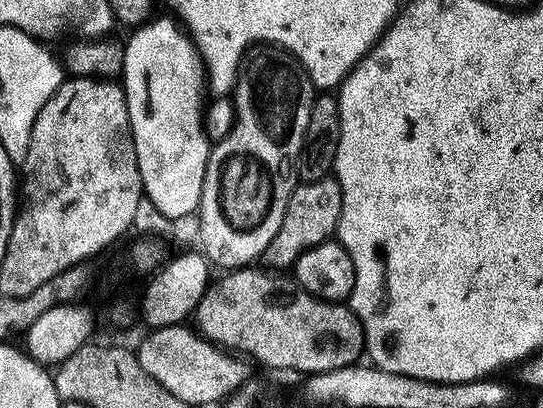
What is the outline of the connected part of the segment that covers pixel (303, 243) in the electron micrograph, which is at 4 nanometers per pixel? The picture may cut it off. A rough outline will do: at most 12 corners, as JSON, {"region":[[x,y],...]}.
{"region":[[336,178],[294,186],[263,263],[296,268],[337,234],[343,189]]}

